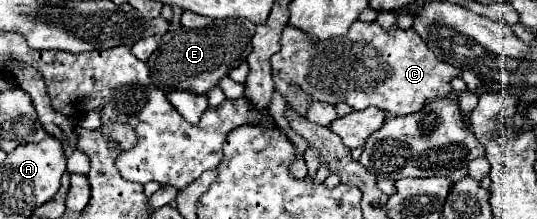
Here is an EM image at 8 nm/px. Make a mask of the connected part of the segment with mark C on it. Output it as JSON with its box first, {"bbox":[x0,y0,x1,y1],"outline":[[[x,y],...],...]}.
{"bbox":[271,21,459,115],"outline":[[[355,21],[347,35],[333,37],[331,41],[311,41],[311,37],[303,37],[303,33],[287,25],[281,33],[281,49],[271,57],[271,67],[285,73],[317,101],[335,105],[341,99],[357,111],[373,105],[391,115],[415,113],[427,101],[449,95],[449,81],[459,77],[453,65],[431,53],[415,29],[387,33],[377,23],[363,21]]]}

